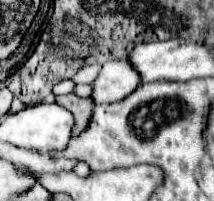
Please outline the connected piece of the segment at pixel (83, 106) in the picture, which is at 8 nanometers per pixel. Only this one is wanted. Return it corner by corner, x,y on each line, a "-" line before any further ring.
66,95
66,97
56,97
56,103
64,105
66,109
70,109
70,113
74,113
74,131
76,131
76,135
86,129
88,119
90,119
92,109
94,109
94,105
88,99

